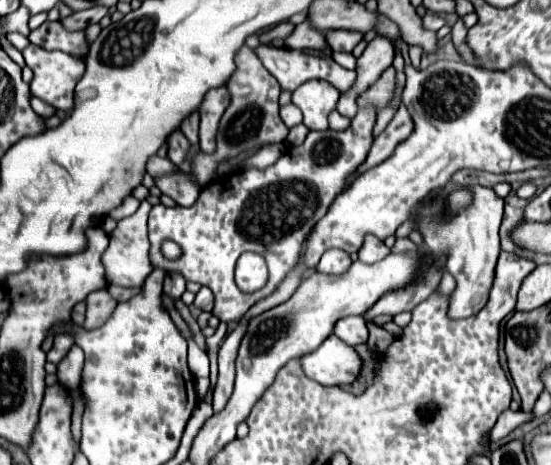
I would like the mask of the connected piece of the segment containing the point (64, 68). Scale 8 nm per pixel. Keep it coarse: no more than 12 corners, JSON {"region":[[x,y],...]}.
{"region":[[29,45],[31,95],[73,109],[85,59]]}

